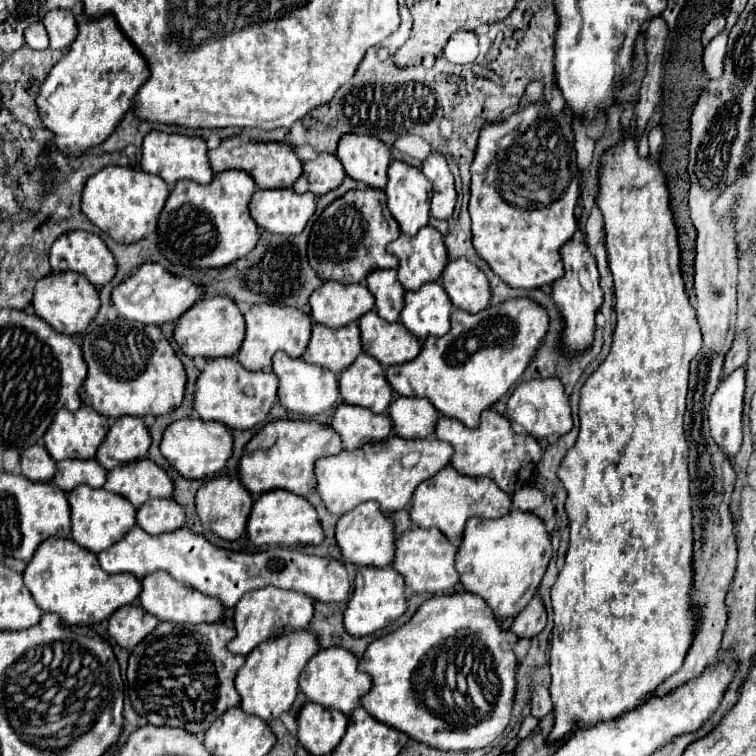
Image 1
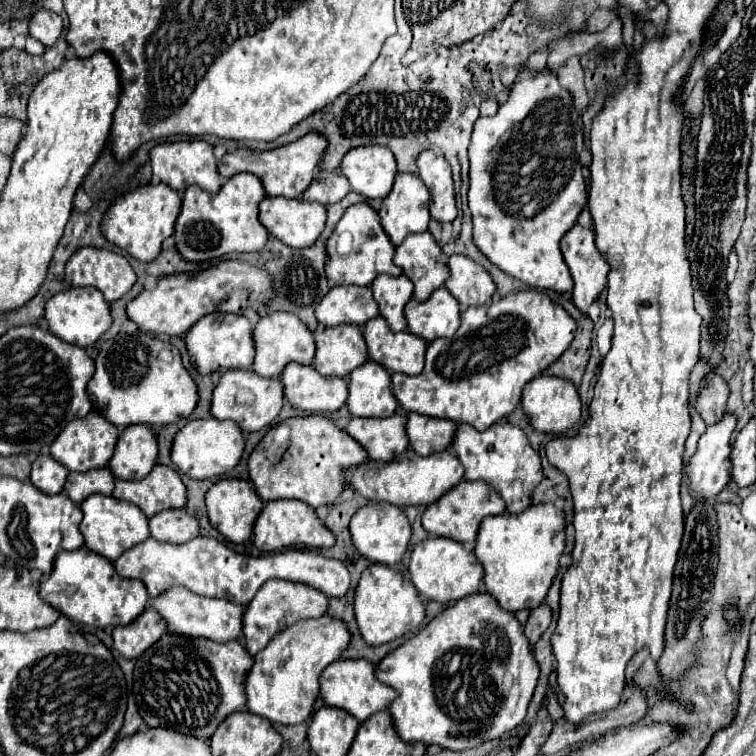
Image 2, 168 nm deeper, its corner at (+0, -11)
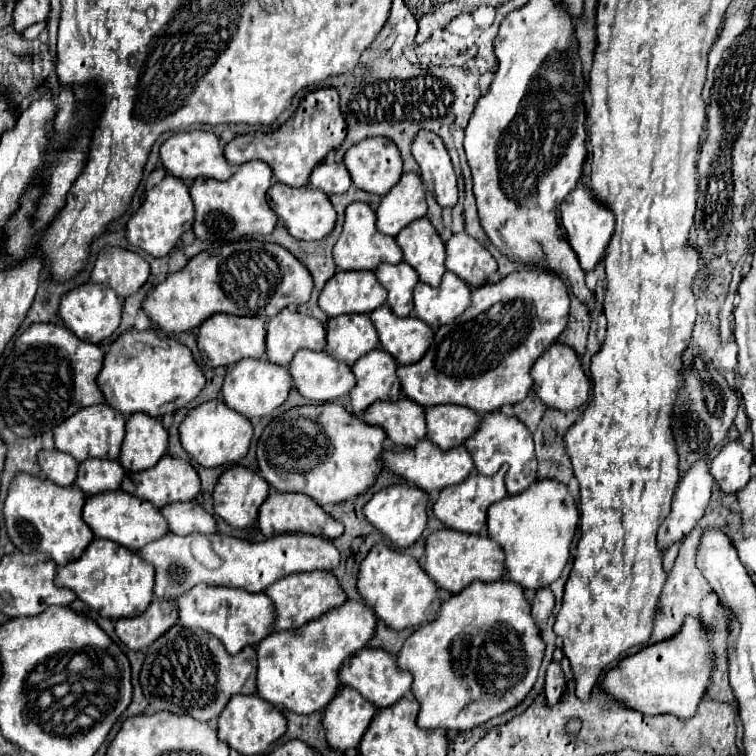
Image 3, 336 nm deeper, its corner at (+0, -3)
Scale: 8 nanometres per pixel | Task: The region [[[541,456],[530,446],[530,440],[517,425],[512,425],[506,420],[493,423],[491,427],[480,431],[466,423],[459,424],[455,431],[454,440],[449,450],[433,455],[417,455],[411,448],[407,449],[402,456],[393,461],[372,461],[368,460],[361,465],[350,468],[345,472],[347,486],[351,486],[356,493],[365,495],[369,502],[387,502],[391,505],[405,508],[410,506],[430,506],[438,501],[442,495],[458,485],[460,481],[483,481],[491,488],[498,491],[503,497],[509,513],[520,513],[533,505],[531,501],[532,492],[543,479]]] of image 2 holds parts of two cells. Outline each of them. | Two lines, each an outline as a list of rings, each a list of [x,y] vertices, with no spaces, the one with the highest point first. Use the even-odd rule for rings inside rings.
[[[504,420],[480,431],[466,423],[459,424],[449,450],[465,468],[463,480],[483,481],[491,490],[498,491],[509,513],[520,513],[533,505],[532,492],[543,479],[541,456],[530,446],[528,436],[517,425]]]
[[[411,448],[407,449],[402,456],[395,458],[393,461],[372,461],[368,460],[361,465],[350,468],[345,472],[345,480],[347,486],[351,486],[356,493],[365,495],[369,502],[387,502],[391,505],[405,508],[410,506],[430,506],[438,501],[442,495],[450,491],[452,487],[458,485],[463,480],[465,468],[462,462],[451,450],[441,451],[441,453],[433,453],[433,455],[423,456],[417,455]]]

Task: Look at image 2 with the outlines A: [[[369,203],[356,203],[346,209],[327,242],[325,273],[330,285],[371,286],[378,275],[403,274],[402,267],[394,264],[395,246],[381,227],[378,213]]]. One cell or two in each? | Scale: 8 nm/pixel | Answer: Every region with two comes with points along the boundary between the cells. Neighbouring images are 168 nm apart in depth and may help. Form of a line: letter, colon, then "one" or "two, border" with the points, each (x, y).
A: one

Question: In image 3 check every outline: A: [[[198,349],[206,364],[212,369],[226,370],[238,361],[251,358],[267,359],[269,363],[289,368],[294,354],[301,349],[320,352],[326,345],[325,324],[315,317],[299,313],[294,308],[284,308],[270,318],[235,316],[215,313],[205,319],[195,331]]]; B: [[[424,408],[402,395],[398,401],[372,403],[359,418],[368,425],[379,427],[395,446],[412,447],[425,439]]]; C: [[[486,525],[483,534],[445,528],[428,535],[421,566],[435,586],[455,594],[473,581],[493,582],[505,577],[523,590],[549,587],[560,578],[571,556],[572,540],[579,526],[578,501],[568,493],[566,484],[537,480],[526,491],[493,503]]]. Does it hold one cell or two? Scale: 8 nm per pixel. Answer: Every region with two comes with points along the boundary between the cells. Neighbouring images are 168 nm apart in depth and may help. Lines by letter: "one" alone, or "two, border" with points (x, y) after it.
A: two, border (266, 319), (264, 338), (264, 356)
B: one
C: two, border (486, 533), (501, 548), (505, 576)

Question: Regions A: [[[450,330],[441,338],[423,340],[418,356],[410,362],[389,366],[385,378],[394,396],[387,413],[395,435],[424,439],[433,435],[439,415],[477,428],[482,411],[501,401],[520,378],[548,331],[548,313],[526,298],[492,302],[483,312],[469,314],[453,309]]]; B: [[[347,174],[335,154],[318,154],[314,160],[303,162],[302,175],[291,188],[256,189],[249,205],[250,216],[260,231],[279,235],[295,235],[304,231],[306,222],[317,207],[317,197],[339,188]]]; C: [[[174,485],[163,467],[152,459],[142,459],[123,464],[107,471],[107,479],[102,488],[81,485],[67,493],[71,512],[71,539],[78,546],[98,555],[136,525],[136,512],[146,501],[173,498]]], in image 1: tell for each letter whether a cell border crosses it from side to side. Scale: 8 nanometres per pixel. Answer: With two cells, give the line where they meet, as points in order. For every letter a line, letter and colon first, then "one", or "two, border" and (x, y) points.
A: two, border (396, 395), (425, 397), (439, 414)
B: two, border (290, 189), (298, 193), (310, 191), (317, 196)
C: two, border (102, 487), (108, 491), (119, 493), (136, 508)

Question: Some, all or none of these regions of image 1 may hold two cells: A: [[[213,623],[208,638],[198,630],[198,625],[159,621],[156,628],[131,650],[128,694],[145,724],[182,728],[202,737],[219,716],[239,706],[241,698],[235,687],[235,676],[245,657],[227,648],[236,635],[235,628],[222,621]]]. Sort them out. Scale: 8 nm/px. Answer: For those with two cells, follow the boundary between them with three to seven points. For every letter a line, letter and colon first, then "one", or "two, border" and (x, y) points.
A: one

